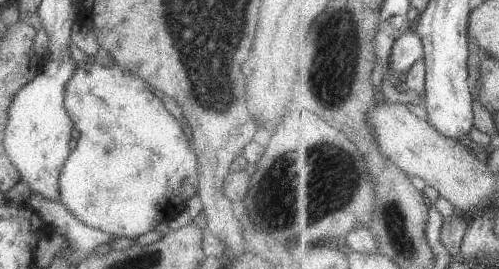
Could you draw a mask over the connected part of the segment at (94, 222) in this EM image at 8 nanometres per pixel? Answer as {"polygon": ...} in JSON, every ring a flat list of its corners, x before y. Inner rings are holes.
{"polygon":[[80,57,74,75,64,87,64,107,77,135,77,145,59,175,62,205,90,227,112,238,137,239,182,212,186,201,198,194,198,157,192,141,184,135,176,117,172,117,160,95,146,81,114,62,114,67]]}

